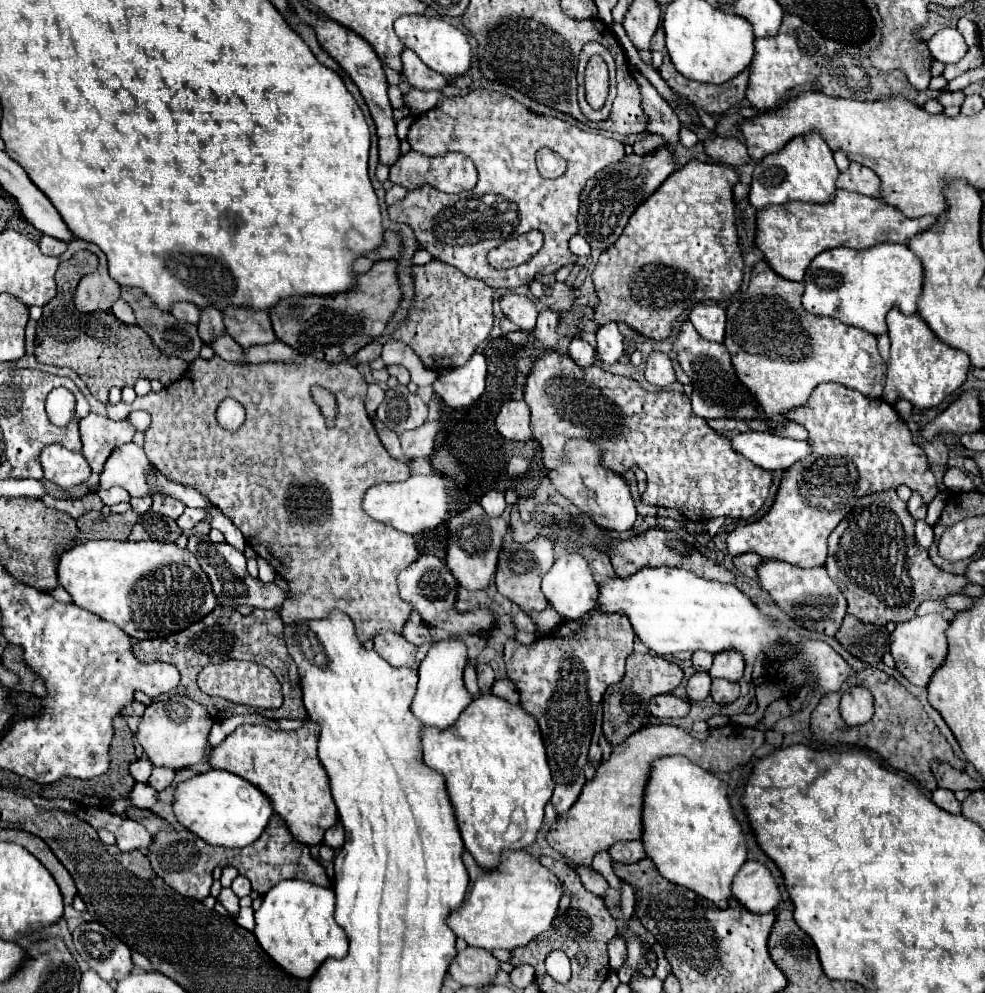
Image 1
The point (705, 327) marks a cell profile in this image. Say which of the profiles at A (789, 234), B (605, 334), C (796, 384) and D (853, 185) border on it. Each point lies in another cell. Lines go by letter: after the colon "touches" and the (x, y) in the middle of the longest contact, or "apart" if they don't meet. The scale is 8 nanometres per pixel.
A: apart
B: apart
C: touches (724, 326)
D: apart

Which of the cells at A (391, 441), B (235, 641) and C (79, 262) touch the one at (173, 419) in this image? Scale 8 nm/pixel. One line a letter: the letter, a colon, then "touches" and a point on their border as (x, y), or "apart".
A: touches (384, 445)
B: touches (281, 619)
C: touches (178, 377)

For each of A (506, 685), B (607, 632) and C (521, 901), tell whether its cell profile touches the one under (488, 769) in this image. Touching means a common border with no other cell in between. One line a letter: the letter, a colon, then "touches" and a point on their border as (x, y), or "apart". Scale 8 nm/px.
A: touches (504, 699)
B: touches (544, 746)
C: touches (499, 857)

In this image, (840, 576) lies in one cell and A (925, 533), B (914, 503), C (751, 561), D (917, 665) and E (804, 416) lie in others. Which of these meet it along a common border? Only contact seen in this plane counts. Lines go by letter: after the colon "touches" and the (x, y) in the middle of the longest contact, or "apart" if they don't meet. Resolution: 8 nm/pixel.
A: touches (915, 538)
B: touches (908, 513)
C: apart
D: touches (907, 620)
E: touches (846, 515)

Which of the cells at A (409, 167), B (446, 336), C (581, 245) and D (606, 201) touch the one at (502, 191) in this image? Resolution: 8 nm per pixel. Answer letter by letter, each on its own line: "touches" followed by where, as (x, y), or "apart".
A: touches (440, 153)
B: touches (465, 273)
C: touches (568, 245)
D: touches (585, 184)

